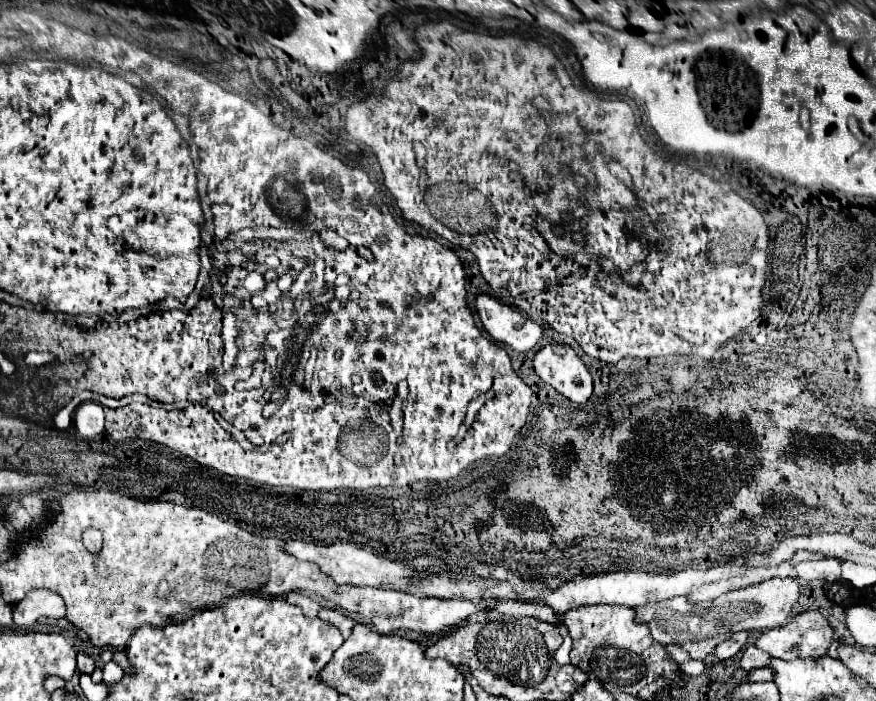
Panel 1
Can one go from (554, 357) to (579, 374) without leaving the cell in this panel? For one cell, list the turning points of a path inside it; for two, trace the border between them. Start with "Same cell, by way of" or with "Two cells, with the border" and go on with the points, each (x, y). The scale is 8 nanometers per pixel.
Same cell, by way of (563, 370)

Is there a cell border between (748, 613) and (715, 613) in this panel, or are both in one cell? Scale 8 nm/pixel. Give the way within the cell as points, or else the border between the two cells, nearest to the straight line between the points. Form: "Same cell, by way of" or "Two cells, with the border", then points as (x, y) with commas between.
Same cell, by way of (731, 619)

